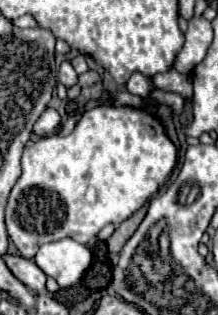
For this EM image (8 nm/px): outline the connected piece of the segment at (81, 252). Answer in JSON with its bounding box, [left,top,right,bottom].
[33,238,93,288]

